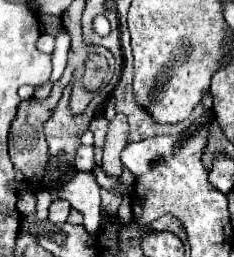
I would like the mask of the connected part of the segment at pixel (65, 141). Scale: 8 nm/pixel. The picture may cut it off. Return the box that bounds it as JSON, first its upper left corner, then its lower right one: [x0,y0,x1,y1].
[45,84,97,166]

